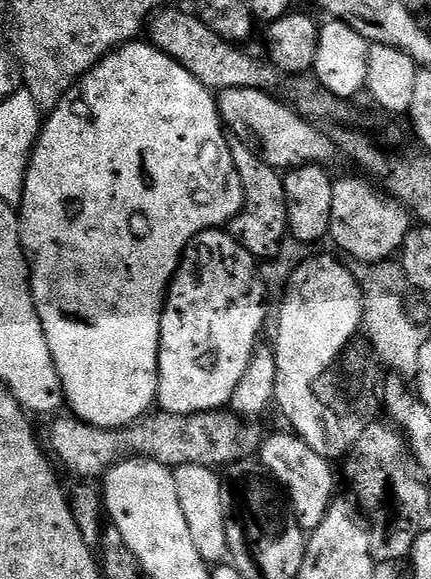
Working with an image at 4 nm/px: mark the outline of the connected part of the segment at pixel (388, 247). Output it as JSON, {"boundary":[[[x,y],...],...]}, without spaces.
{"boundary":[[[351,176],[335,180],[330,239],[335,240],[341,251],[348,252],[352,261],[374,262],[394,257],[402,249],[403,240],[413,227],[408,209],[383,196],[371,192],[369,185]]]}

